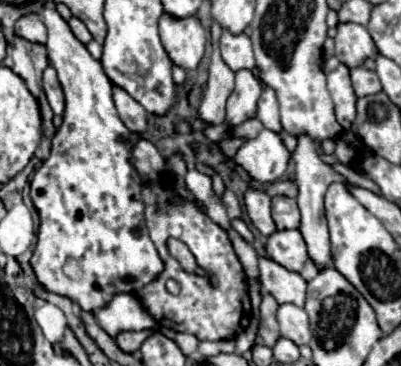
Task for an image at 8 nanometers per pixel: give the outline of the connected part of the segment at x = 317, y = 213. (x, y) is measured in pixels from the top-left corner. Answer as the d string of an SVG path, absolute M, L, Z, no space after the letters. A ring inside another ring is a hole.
M298 134L296 136L298 144L296 144L296 150L292 152L292 158L296 162L296 182L298 182L298 208L300 208L300 214L302 214L302 224L300 224L300 234L306 242L306 248L308 248L308 258L314 262L314 266L318 270L324 270L332 264L332 256L330 256L330 238L328 238L328 226L326 226L326 216L324 216L324 194L326 194L326 188L332 184L332 182L345 182L349 183L342 174L338 174L332 166L324 164L316 150L314 150L314 142L308 134Z

